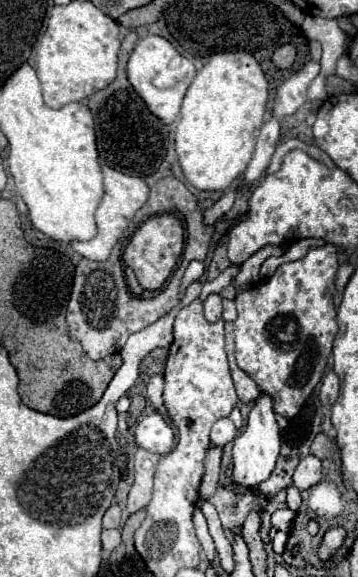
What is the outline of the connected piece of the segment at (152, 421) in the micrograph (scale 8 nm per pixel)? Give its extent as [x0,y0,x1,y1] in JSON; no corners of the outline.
[135,411,175,455]

